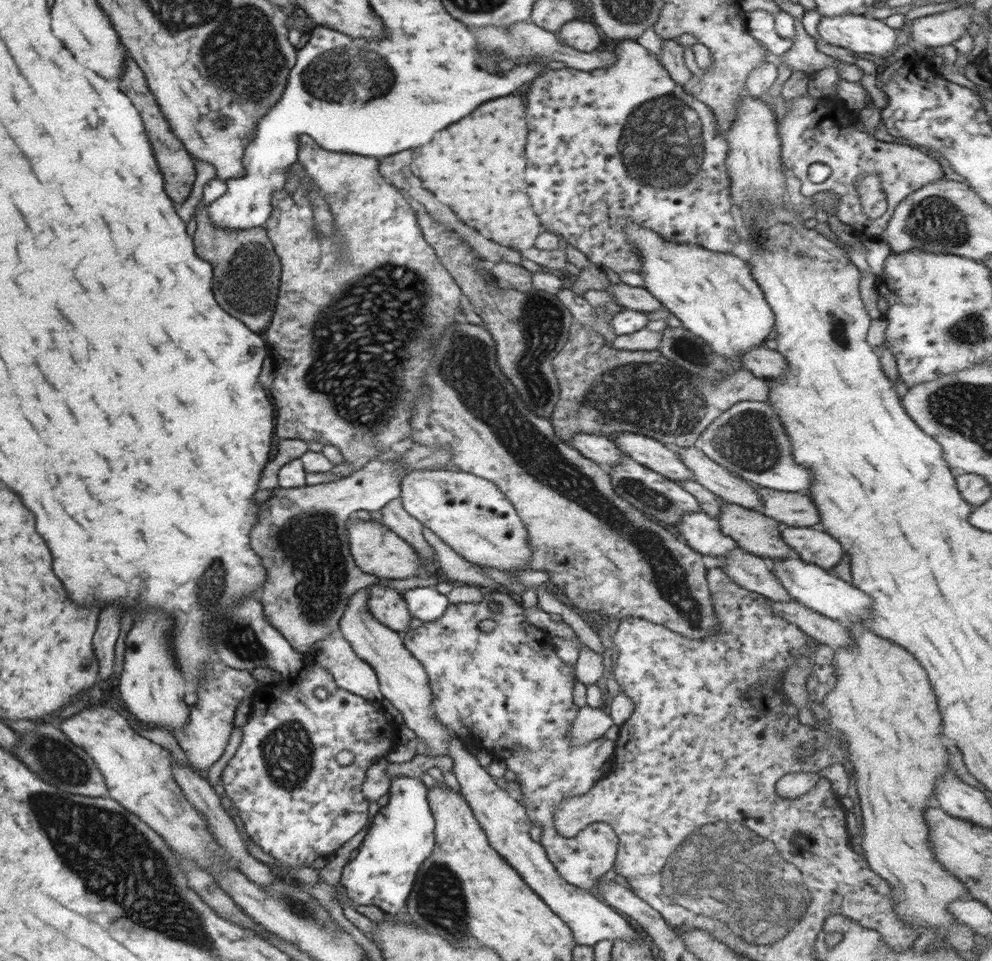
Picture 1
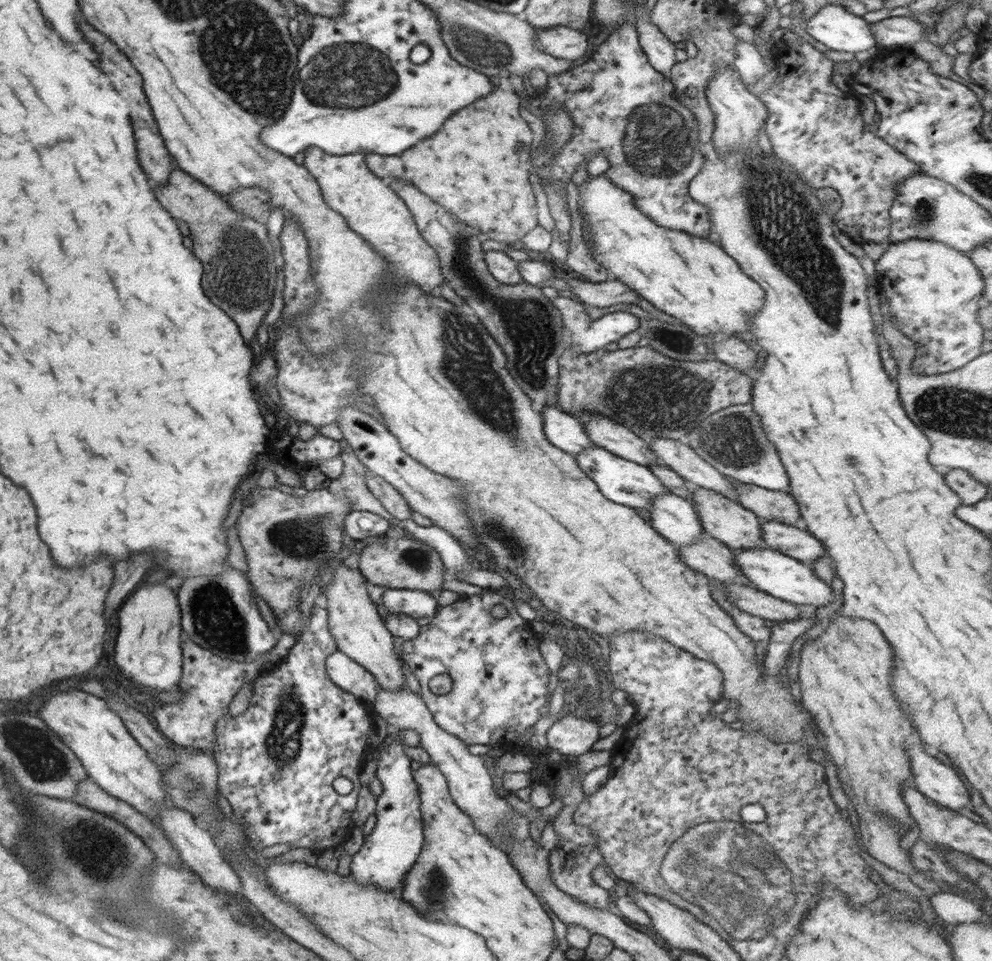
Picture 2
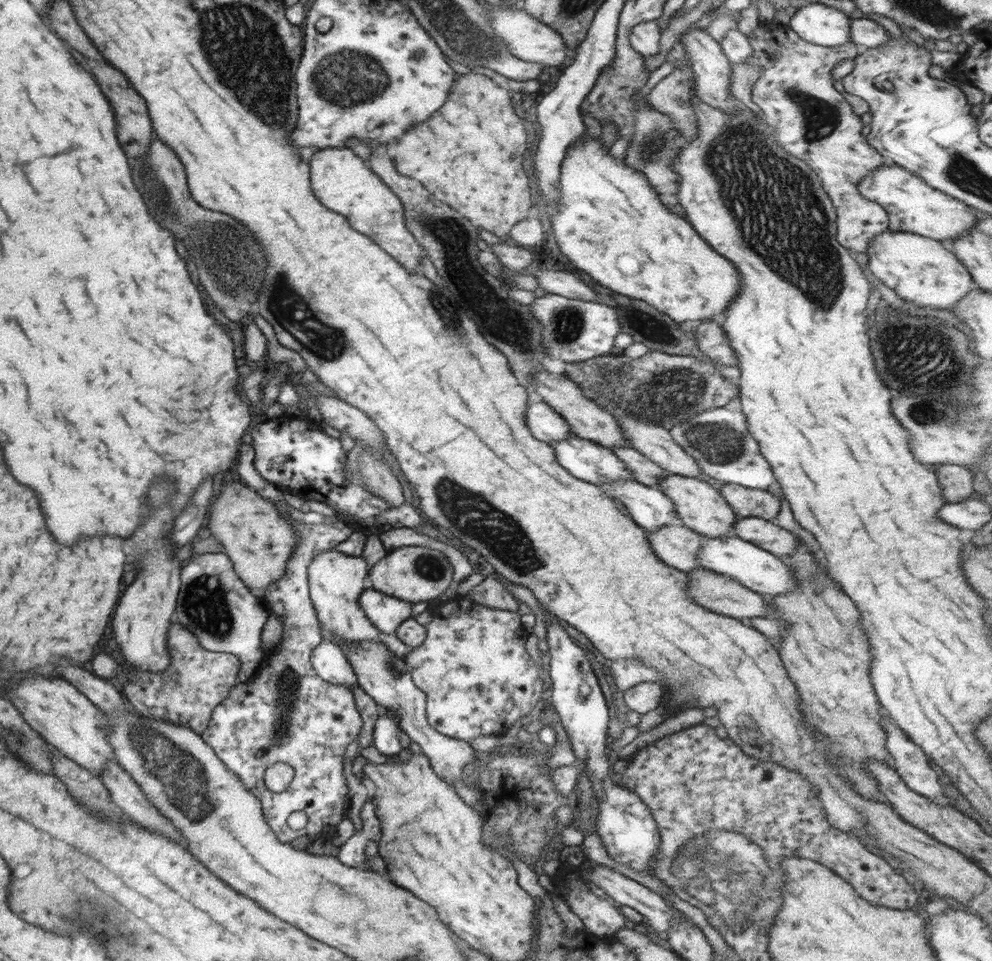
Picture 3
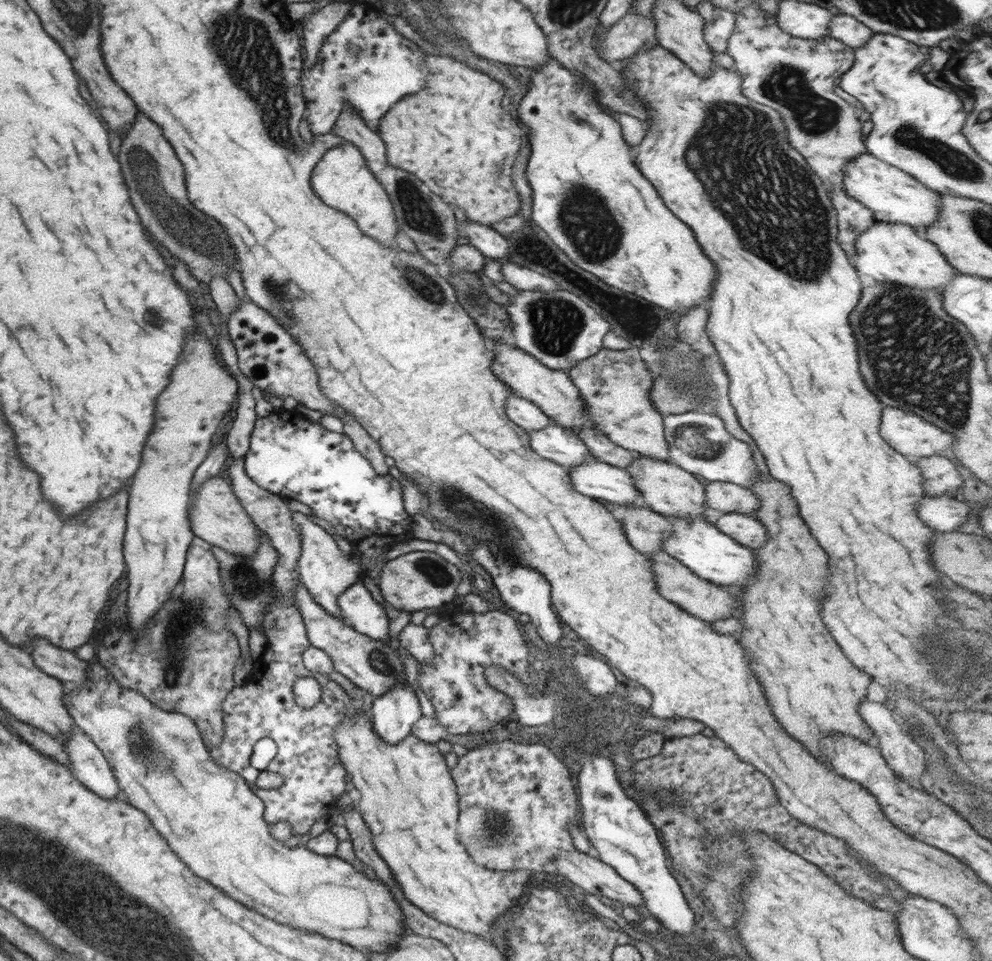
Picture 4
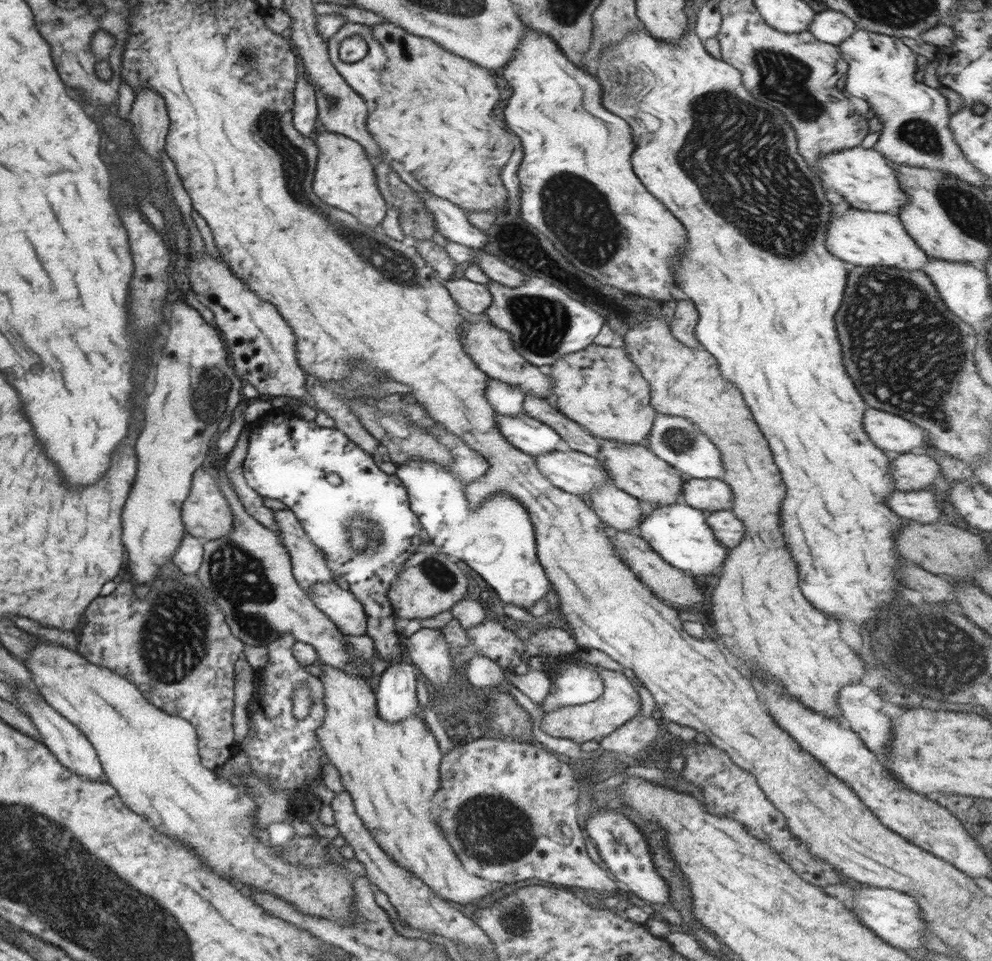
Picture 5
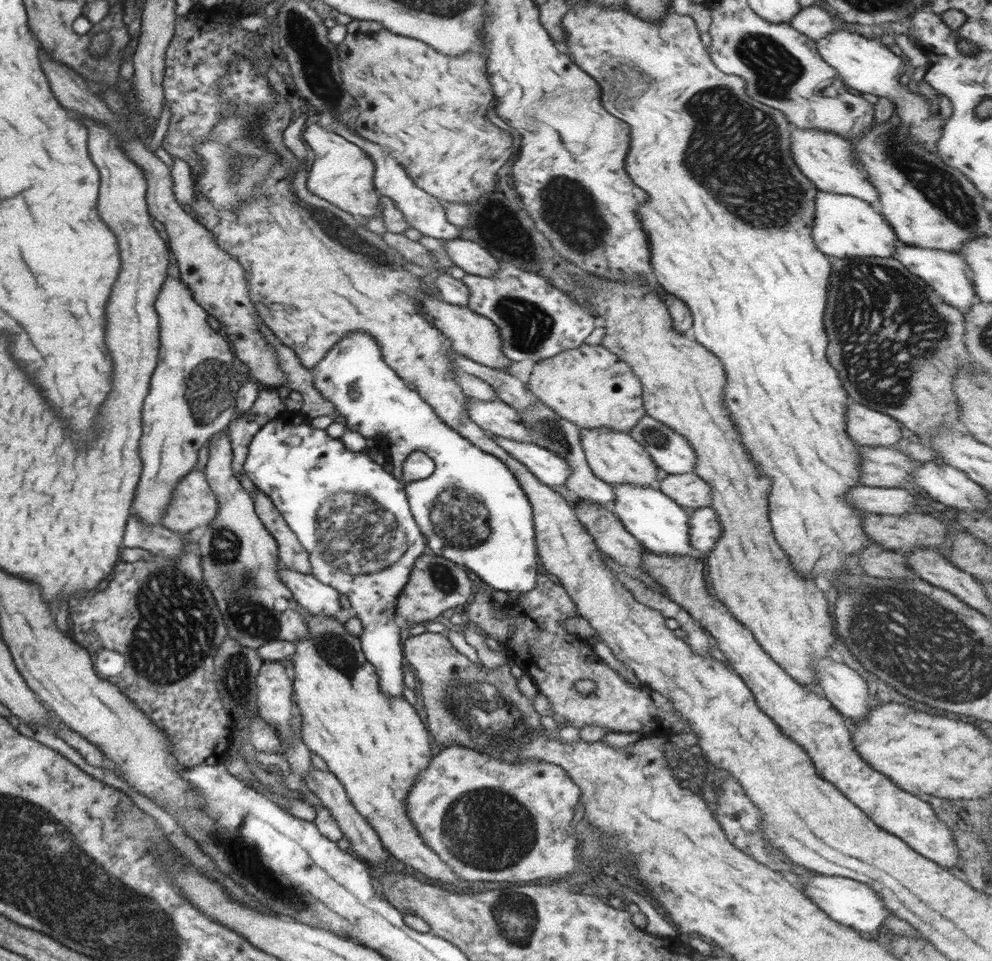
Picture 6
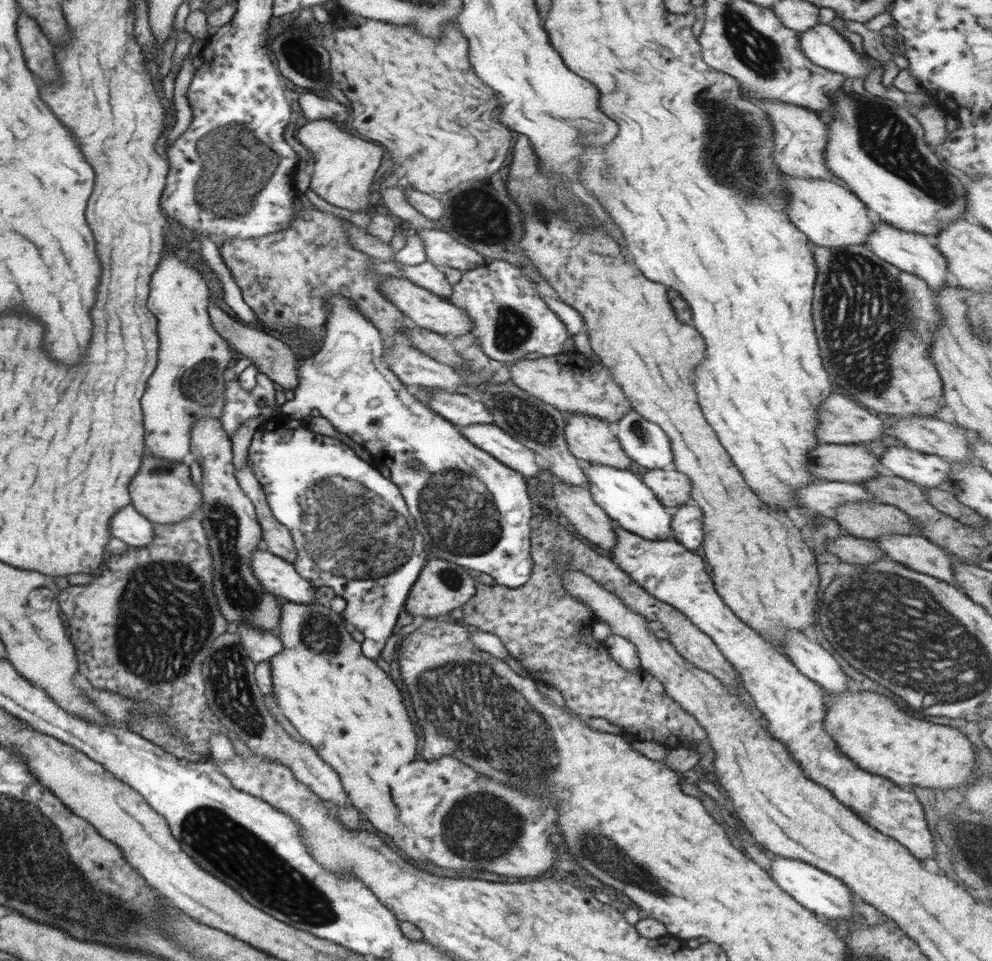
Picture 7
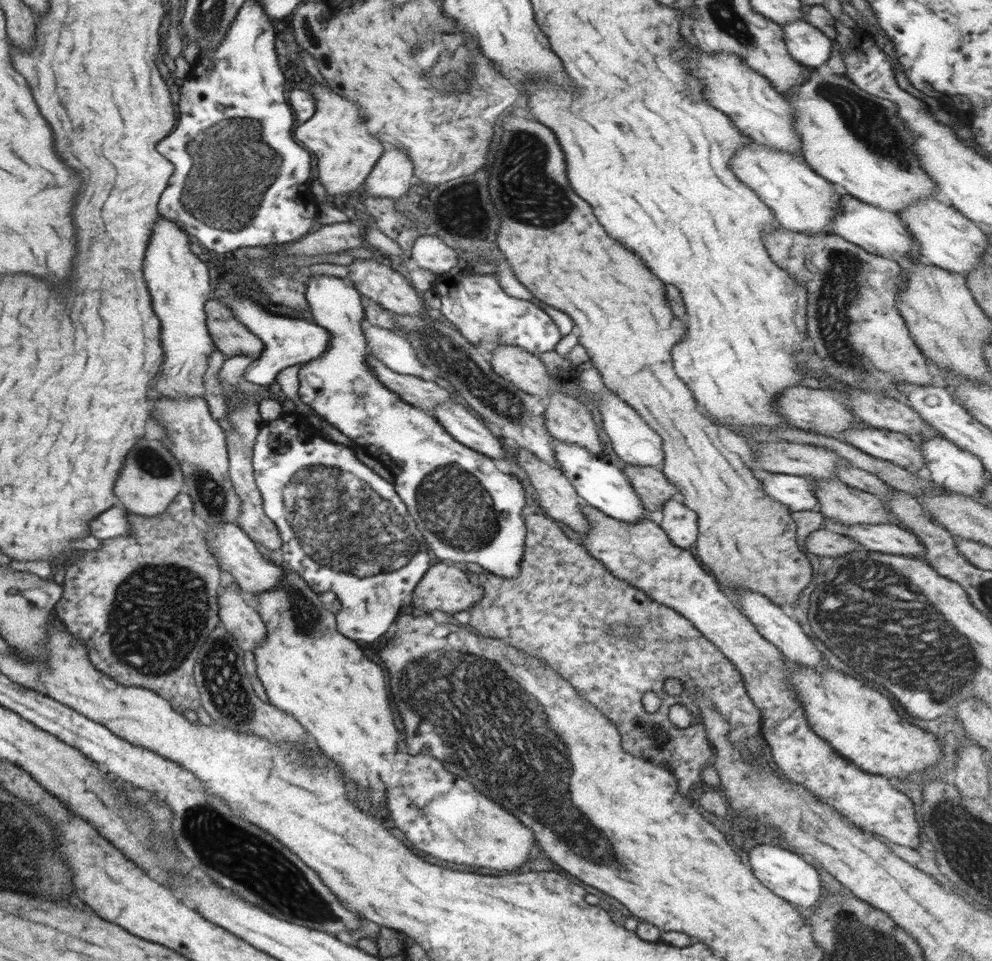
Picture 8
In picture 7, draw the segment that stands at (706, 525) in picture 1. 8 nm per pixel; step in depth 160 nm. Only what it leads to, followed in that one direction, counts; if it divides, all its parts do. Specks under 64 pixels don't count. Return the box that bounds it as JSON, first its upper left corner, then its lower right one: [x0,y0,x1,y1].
[456,423,544,478]

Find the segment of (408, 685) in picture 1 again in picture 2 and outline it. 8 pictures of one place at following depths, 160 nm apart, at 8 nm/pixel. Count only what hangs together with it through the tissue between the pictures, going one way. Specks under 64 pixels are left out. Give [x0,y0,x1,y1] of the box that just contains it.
[323,565,406,691]

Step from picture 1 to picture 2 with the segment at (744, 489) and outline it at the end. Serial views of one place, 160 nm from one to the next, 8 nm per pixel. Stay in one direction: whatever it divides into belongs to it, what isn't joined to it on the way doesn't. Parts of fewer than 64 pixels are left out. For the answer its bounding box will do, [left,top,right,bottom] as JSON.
[650,438,735,492]

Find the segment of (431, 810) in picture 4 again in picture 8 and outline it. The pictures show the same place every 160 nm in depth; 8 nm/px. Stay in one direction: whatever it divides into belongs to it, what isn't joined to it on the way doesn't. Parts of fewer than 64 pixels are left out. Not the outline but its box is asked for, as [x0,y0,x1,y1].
[252,562,398,808]

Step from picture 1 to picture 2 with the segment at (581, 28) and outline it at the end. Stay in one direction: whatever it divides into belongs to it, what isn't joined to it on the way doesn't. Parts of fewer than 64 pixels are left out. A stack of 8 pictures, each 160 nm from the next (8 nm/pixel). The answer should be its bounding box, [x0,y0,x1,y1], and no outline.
[535,26,588,60]

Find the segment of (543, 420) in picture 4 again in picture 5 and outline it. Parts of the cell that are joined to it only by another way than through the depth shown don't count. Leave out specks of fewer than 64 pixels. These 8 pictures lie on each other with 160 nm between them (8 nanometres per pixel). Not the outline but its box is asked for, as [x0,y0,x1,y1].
[485,378,525,416]

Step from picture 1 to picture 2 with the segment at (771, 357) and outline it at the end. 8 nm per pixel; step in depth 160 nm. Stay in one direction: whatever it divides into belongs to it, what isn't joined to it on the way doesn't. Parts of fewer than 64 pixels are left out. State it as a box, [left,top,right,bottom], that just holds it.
[713,336,757,372]

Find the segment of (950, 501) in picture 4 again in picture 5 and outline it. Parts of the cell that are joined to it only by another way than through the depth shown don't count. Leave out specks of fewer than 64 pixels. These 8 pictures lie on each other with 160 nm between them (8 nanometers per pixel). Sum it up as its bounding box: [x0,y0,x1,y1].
[886,489,943,523]

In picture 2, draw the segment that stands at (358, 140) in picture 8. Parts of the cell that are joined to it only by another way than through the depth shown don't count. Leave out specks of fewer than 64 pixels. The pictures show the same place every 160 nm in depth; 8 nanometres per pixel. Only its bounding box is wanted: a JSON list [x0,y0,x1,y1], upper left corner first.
[303,147,444,294]

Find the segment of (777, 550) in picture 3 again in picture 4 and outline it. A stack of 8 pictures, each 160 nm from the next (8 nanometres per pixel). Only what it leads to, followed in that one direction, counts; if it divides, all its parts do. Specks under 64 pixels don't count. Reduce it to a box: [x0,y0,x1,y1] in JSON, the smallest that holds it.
[715,513,768,550]

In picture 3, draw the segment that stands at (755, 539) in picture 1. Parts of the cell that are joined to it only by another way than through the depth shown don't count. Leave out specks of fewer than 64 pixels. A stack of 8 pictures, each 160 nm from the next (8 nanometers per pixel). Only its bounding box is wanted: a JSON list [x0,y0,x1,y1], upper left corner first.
[657,473,739,537]

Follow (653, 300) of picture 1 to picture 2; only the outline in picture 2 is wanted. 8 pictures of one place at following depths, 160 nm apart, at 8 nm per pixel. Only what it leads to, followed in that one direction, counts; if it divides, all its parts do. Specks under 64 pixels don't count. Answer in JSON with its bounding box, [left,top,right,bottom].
[569,278,646,308]

